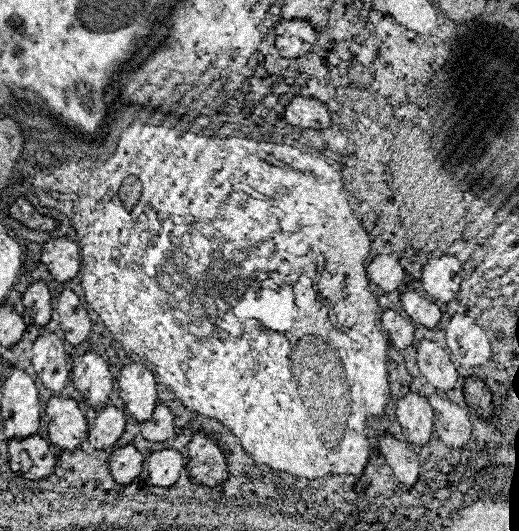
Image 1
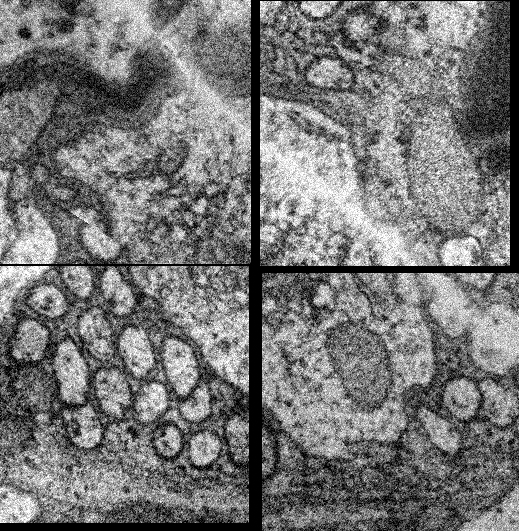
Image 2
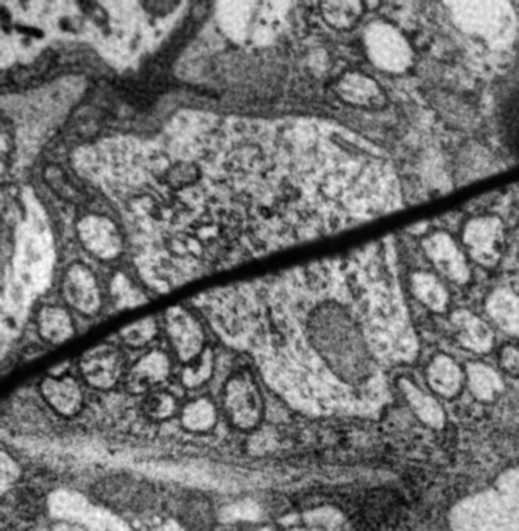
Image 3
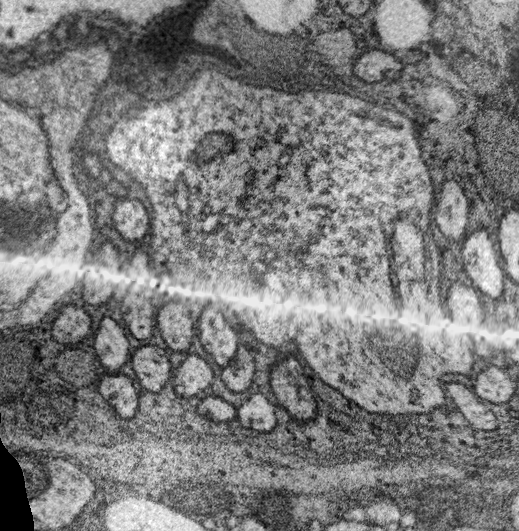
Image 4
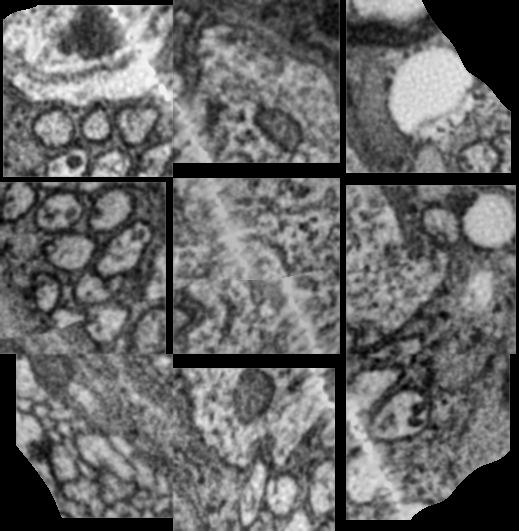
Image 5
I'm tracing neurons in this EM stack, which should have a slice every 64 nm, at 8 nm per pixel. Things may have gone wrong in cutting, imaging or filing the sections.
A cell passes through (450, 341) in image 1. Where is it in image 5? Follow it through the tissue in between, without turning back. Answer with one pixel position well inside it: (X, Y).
(361, 480)

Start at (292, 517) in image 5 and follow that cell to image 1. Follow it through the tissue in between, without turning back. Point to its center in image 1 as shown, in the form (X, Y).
(452, 425)

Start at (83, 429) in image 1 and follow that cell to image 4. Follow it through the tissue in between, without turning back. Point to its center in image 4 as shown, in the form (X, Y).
(152, 366)

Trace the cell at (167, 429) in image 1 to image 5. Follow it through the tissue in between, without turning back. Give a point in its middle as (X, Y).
(92, 290)

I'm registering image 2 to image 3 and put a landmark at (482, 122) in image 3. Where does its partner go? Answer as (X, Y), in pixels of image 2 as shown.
(444, 93)

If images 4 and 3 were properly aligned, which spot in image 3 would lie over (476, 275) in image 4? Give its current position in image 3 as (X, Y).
(434, 257)

